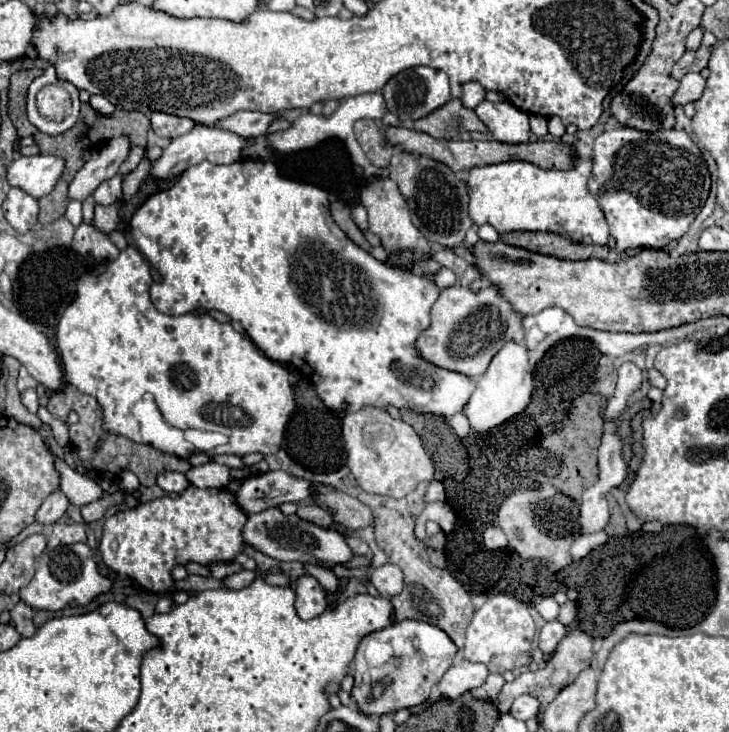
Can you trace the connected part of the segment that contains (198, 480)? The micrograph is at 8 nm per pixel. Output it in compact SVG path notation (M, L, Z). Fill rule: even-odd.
M205 463L199 467L193 467L189 473L185 473L187 479L201 489L215 487L215 489L225 489L231 481L229 477L229 467L219 465L219 463Z

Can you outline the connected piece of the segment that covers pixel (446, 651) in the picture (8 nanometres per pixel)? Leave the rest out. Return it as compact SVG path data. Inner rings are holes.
M419 619L395 621L361 639L353 661L355 687L351 697L367 715L383 715L403 707L415 707L429 699L431 687L441 681L445 671L453 665L455 655L457 647L443 629Z

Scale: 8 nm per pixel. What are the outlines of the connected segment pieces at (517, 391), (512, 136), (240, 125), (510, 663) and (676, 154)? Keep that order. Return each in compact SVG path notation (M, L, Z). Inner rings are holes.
M507 341L501 351L493 357L493 361L489 363L489 369L477 379L475 383L475 391L469 397L465 415L469 417L469 423L475 431L479 433L487 433L491 429L495 429L497 425L505 423L507 419L515 417L517 413L521 413L533 393L533 379L529 373L529 351L523 343L515 343L515 341Z
M483 101L475 107L475 113L485 123L487 131L495 141L501 143L525 143L531 137L529 115L519 111L509 101Z
M239 111L223 121L217 123L217 127L221 129L229 129L237 135L243 137L259 137L263 133L267 133L269 125L275 121L277 117L273 113L261 113L261 111Z
M469 593L469 597L473 603L473 611L479 607L481 609L473 615L467 627L463 659L483 663L489 667L491 673L503 673L507 669L517 669L517 667L527 665L531 661L531 649L533 649L533 639L535 639L535 623L529 615L527 605L515 599L513 595L503 595L503 593L491 595L491 597Z
M619 127L607 133L601 133L595 139L593 153L593 175L589 179L589 191L599 201L599 207L605 213L605 219L611 229L611 237L617 241L617 251L635 249L635 247L651 247L663 249L669 241L679 239L687 233L689 225L701 211L709 195L709 169L699 151L699 147L691 141L685 131L667 129L645 133L639 129Z

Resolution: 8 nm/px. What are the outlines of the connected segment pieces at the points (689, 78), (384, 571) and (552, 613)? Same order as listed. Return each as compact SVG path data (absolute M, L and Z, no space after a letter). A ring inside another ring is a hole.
M687 73L679 81L677 93L673 95L673 105L685 105L691 101L697 101L705 89L705 79L697 73Z
M387 563L387 565L381 565L381 567L373 569L371 583L375 585L375 589L383 597L393 597L393 595L401 593L401 589L403 589L403 573L397 565Z
M535 595L533 597L533 607L539 611L539 615L545 619L545 621L553 621L557 619L559 615L559 605L553 597L545 597L545 595Z

